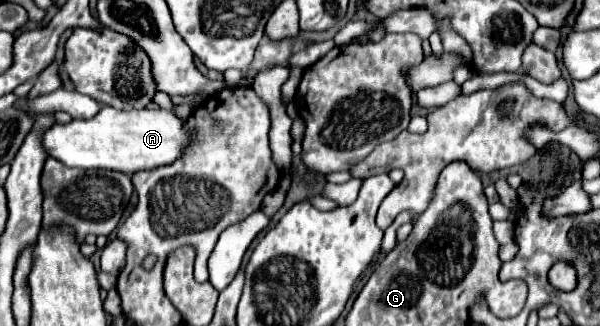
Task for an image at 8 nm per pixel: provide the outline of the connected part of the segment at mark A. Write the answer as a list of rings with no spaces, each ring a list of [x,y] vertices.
[[[109,105],[101,107],[101,111],[91,119],[71,119],[65,125],[53,123],[43,131],[43,147],[47,155],[63,165],[77,169],[111,169],[125,175],[175,161],[189,139],[191,133],[183,131],[183,119],[173,111],[119,111]]]

